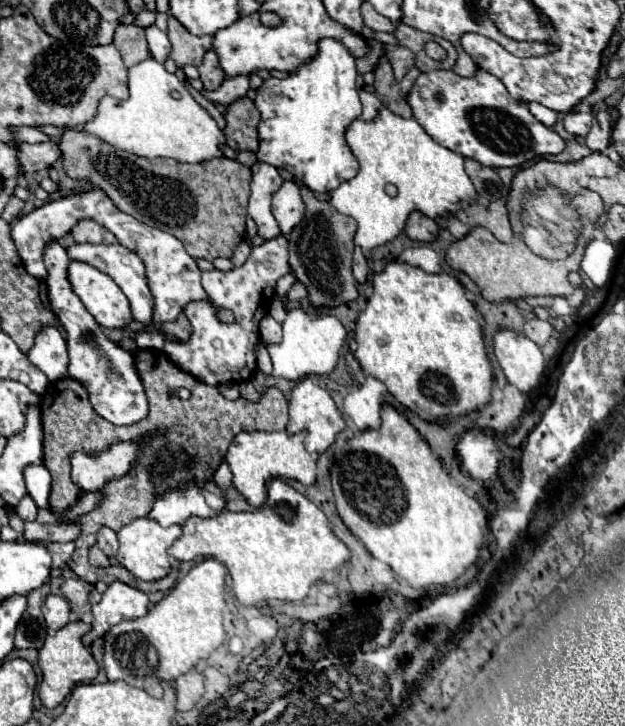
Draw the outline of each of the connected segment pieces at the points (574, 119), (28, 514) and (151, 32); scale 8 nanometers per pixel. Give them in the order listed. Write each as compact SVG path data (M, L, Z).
M567 112L563 116L563 126L569 134L575 136L587 136L589 128L593 122L593 114L583 114L583 112Z
M25 496L25 498L19 502L19 506L15 508L15 512L17 512L23 520L31 520L31 518L37 516L37 506L35 506L35 502L31 502L29 496Z
M155 24L153 26L147 26L145 28L145 36L147 36L147 42L149 42L149 52L155 60L159 62L165 62L165 58L169 56L171 52L171 42L167 38L165 32L161 32Z

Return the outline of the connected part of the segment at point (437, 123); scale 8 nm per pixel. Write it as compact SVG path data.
M477 68L477 74L471 78L457 76L453 70L433 70L423 72L415 84L409 90L407 104L413 110L415 120L423 126L423 130L441 146L463 154L465 158L475 158L477 162L491 166L491 168L503 168L503 166L521 166L527 160L533 160L535 156L543 154L559 154L563 150L563 140L547 126L537 122L533 114L527 110L527 106L507 92L507 88L501 84L499 78L489 74L483 68Z

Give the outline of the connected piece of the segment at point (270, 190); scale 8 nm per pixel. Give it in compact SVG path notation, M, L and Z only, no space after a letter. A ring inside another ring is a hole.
M257 162L251 166L253 180L251 180L251 196L247 204L249 216L255 220L259 228L259 236L263 240L271 240L279 236L279 226L271 214L271 196L283 186L283 178L279 170L271 164Z

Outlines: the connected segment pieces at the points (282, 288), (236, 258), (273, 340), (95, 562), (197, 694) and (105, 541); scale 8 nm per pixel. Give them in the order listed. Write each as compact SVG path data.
M292 273L282 276L276 284L275 294L287 295L287 292L295 282L296 282L296 278Z
M239 242L239 246L233 250L233 256L231 256L231 262L235 264L235 266L241 266L245 260L247 260L247 254L251 252L251 244L249 242Z
M269 314L261 320L259 324L259 334L261 334L261 340L265 342L265 346L271 346L271 344L279 344L281 342L281 324L275 322Z
M93 546L89 550L89 562L91 562L91 566L109 566L111 564L111 560L97 546Z
M195 668L179 676L173 686L177 694L177 710L191 710L195 702L203 696L203 676Z
M101 528L97 534L97 546L107 554L107 556L115 556L119 542L117 542L117 534L111 528Z

